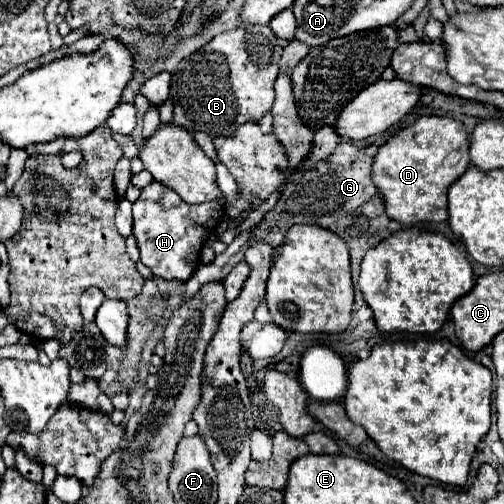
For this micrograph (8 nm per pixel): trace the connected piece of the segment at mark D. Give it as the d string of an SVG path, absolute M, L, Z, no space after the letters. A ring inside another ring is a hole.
M421 116L378 148L372 164L372 180L385 196L387 216L399 224L445 222L447 188L469 168L469 134L459 120Z

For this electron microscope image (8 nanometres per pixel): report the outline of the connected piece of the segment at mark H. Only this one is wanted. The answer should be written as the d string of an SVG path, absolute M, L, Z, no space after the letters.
M151 182L141 190L139 200L133 204L133 236L141 250L141 262L153 276L165 280L187 282L199 264L199 252L209 234L215 232L223 216L225 200L207 204L187 204L177 192L171 192L159 182Z

